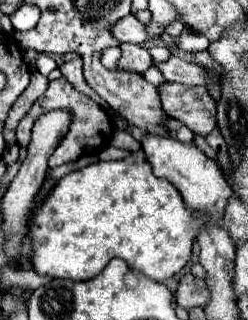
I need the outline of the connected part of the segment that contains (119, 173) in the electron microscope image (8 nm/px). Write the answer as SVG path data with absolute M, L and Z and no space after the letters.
M134 152L124 160L92 162L82 170L66 174L34 208L30 218L32 270L40 276L64 280L90 280L102 272L110 258L122 258L132 270L142 272L154 282L180 272L192 254L192 242L202 226L202 220L186 210L180 192L162 178L152 174L152 166L144 152Z

